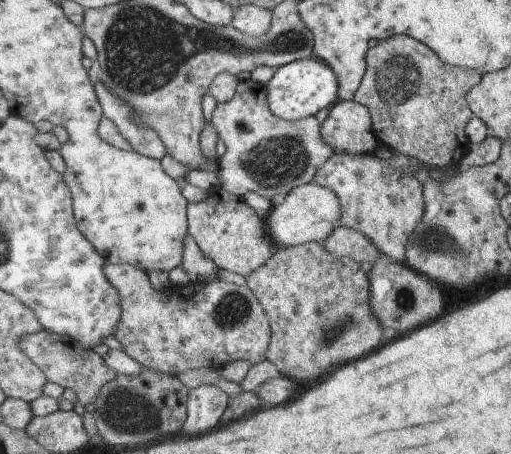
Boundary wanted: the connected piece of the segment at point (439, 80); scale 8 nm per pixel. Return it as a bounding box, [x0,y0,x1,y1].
[355,35,481,169]

